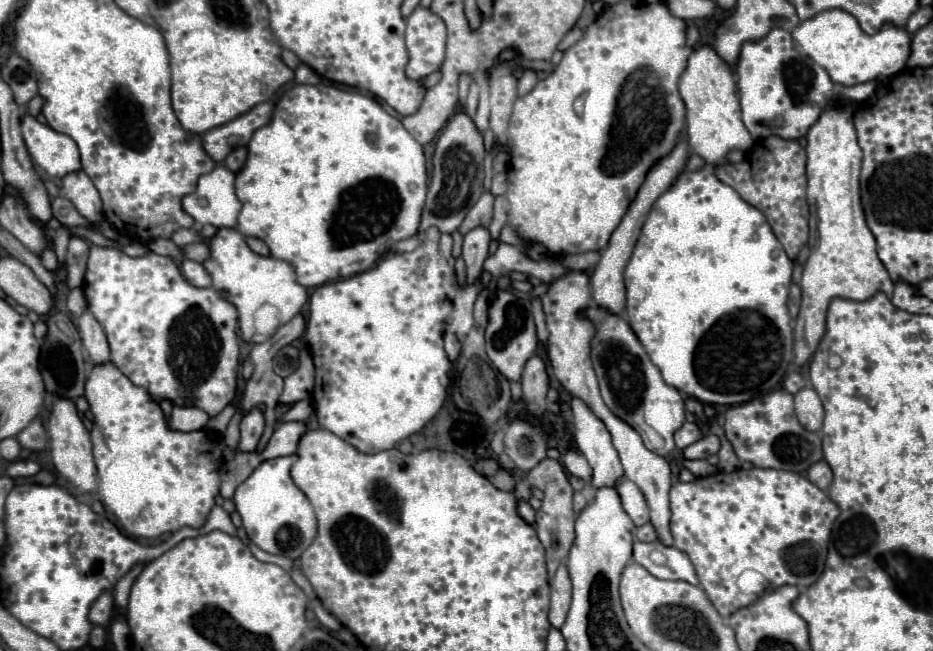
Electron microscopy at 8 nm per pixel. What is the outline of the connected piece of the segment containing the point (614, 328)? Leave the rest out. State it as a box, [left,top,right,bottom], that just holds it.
[580,304,684,456]

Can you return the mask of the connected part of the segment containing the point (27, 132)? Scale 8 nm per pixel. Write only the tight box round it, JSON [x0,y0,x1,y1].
[22,114,82,178]

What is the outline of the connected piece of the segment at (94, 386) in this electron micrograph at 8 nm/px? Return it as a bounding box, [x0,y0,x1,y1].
[86,362,224,538]

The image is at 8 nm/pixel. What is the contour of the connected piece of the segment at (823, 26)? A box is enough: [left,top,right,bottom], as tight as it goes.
[788,10,912,86]

